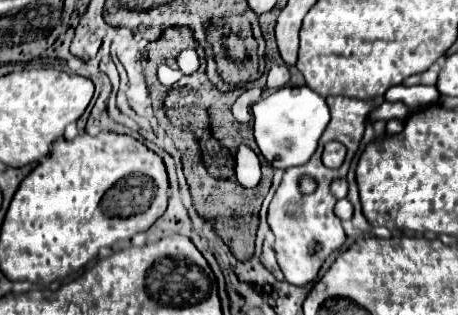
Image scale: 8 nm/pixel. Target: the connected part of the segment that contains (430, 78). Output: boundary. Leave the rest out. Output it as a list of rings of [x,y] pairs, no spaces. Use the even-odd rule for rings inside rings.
[[[430,68],[422,74],[416,74],[416,76],[410,76],[404,84],[436,84],[436,78],[438,78],[438,70],[436,68]]]

